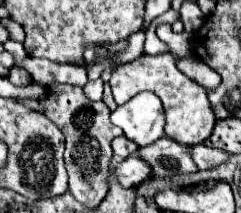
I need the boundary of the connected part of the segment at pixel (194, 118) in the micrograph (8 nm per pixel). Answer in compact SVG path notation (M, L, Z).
M170 52L156 54L156 56L144 54L144 56L136 58L134 62L114 68L112 76L110 76L112 94L118 104L124 104L124 102L128 102L128 98L132 98L134 94L138 94L142 90L154 92L162 100L164 110L166 110L166 128L164 128L166 136L170 136L172 140L186 144L186 146L202 144L212 134L216 116L212 112L212 106L208 104L206 88L202 88L192 78L182 74L176 66L176 60L178 58Z

